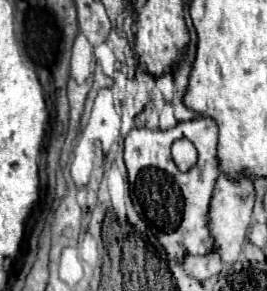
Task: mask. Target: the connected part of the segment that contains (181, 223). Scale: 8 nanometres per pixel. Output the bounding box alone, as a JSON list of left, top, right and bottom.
[124,117,218,259]

